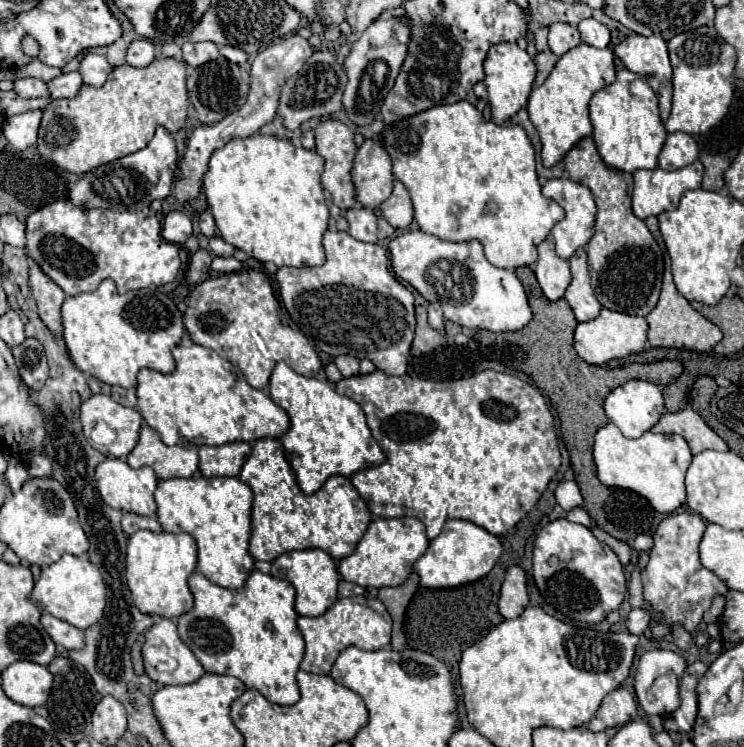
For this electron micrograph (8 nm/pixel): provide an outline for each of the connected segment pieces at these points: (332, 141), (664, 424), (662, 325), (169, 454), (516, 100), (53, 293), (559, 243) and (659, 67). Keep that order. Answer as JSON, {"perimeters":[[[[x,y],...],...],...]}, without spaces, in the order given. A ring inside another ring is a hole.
{"perimeters":[[[[324,120],[318,124],[314,130],[316,136],[316,152],[326,160],[326,168],[322,172],[322,186],[332,194],[334,204],[344,212],[348,208],[354,208],[358,204],[356,200],[356,186],[352,182],[352,166],[354,166],[354,156],[356,156],[356,144],[354,144],[354,132],[342,124],[340,120]]],[[[684,408],[674,414],[666,412],[652,430],[658,434],[680,434],[688,442],[692,454],[700,454],[708,448],[720,452],[728,450],[726,442],[692,408]]],[[[650,216],[645,220],[645,223],[662,250],[664,258],[660,300],[658,300],[656,308],[646,316],[648,326],[650,326],[650,330],[648,330],[648,342],[650,342],[650,346],[660,346],[660,348],[688,348],[688,350],[698,350],[698,352],[710,352],[722,340],[720,328],[716,324],[712,324],[710,320],[706,320],[702,314],[698,314],[690,306],[690,302],[676,290],[674,280],[672,280],[671,259],[666,251],[659,230],[658,219],[656,216]]],[[[142,428],[136,448],[128,454],[128,466],[150,466],[162,480],[192,478],[198,472],[198,448],[194,444],[166,446],[152,428]]],[[[500,42],[488,50],[488,56],[484,60],[484,72],[486,72],[484,84],[486,84],[488,96],[490,96],[492,120],[496,124],[504,124],[512,116],[516,116],[518,110],[522,110],[528,102],[528,96],[532,92],[534,78],[536,78],[534,60],[528,56],[526,50],[520,50],[516,44]]],[[[36,264],[30,266],[30,286],[32,286],[32,296],[38,306],[38,316],[46,324],[46,328],[54,334],[54,338],[60,342],[62,340],[62,316],[60,308],[66,300],[66,294],[62,292],[60,286],[54,286],[42,270],[38,270]]],[[[548,180],[542,188],[542,194],[546,198],[552,198],[556,200],[564,212],[566,212],[566,218],[560,220],[554,228],[552,228],[552,236],[554,236],[554,242],[556,242],[556,254],[560,258],[572,258],[572,254],[578,250],[578,248],[584,248],[588,244],[588,240],[592,238],[594,234],[594,224],[596,224],[596,204],[594,204],[594,198],[590,194],[590,190],[580,184],[580,182],[574,182],[574,180]]],[[[632,34],[632,36],[624,38],[616,46],[616,54],[618,54],[618,58],[624,62],[624,66],[630,72],[636,72],[636,74],[646,76],[648,84],[658,94],[658,100],[660,100],[660,116],[666,122],[666,118],[670,114],[670,108],[672,108],[672,66],[670,66],[670,60],[668,60],[666,42],[662,38],[658,38],[658,36],[646,38],[646,36],[640,36],[640,34]]]]}

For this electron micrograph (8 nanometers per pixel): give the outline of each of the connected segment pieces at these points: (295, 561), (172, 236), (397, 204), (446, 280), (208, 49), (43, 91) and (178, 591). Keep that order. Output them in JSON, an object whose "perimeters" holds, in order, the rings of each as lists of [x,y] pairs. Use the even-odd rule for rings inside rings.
{"perimeters":[[[[312,548],[312,550],[286,552],[272,562],[270,574],[288,580],[296,588],[296,612],[300,616],[322,616],[338,598],[340,574],[334,566],[334,560],[324,550]]],[[[178,210],[168,212],[166,220],[164,220],[164,226],[162,226],[162,236],[168,242],[172,242],[172,244],[182,246],[192,236],[192,222],[190,222],[190,218],[184,212],[178,212]]],[[[400,180],[394,182],[394,192],[386,202],[382,202],[380,210],[382,210],[382,216],[388,220],[388,224],[392,224],[396,230],[406,230],[410,226],[412,200],[406,186]]],[[[414,230],[396,236],[388,250],[396,276],[412,284],[428,302],[440,302],[446,320],[464,328],[490,332],[522,330],[532,320],[524,286],[514,270],[492,266],[476,240],[454,244],[438,240],[422,230]]],[[[184,42],[184,46],[182,46],[182,58],[190,68],[202,66],[218,56],[220,56],[218,46],[214,46],[214,42],[198,42],[198,44]]],[[[22,78],[14,82],[14,92],[20,98],[50,98],[48,84],[38,78]]],[[[138,530],[128,538],[128,554],[126,554],[126,580],[132,592],[132,600],[142,614],[158,614],[162,618],[178,618],[192,610],[194,598],[188,588],[188,578],[196,570],[196,542],[190,534],[168,534],[168,532],[150,532]]]]}

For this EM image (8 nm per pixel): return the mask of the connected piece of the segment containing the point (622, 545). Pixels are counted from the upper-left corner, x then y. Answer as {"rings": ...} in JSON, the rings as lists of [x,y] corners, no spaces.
{"rings":[[[592,526],[590,530],[592,530],[592,534],[594,534],[594,536],[596,536],[600,542],[604,542],[606,546],[610,546],[610,548],[614,550],[614,554],[620,558],[620,562],[622,562],[624,566],[630,562],[632,550],[630,550],[630,546],[628,546],[626,542],[622,542],[622,540],[616,540],[614,536],[610,536],[610,534],[606,534],[604,530],[600,530],[598,526]]]}

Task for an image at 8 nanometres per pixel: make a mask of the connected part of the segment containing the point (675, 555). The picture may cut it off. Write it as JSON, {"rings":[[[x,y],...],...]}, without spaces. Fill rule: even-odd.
{"rings":[[[674,512],[668,514],[654,532],[654,548],[650,550],[650,560],[640,572],[644,600],[648,602],[648,608],[644,610],[650,614],[650,632],[654,638],[664,638],[666,634],[670,634],[674,624],[684,626],[688,632],[698,630],[702,616],[710,608],[712,600],[728,592],[728,586],[714,572],[704,568],[698,558],[698,546],[704,528],[706,522],[700,514]],[[656,612],[660,612],[662,618],[656,618]]]}

